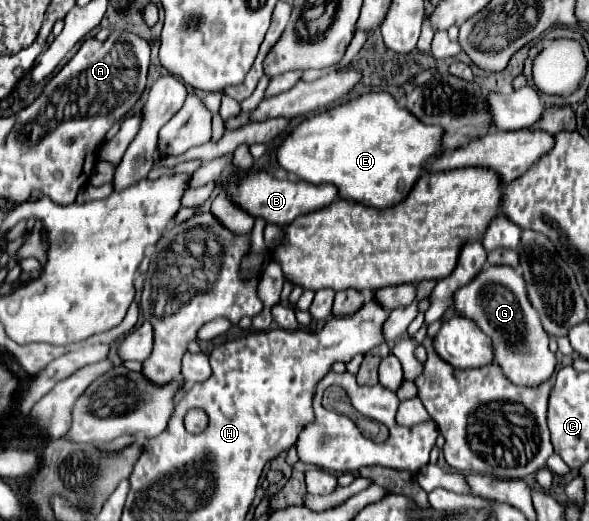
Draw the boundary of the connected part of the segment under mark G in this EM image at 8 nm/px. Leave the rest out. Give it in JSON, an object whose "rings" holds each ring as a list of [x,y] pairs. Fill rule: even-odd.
{"rings":[[[485,266],[469,284],[459,288],[453,294],[453,310],[469,320],[475,320],[475,324],[491,338],[493,346],[493,364],[501,368],[501,372],[517,386],[541,386],[551,380],[551,376],[557,370],[557,358],[549,350],[549,336],[545,328],[541,326],[539,314],[533,308],[533,304],[527,298],[525,278],[523,274],[513,266]]]}

